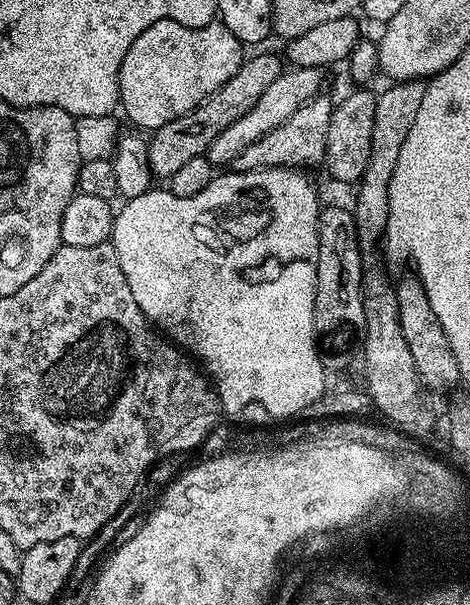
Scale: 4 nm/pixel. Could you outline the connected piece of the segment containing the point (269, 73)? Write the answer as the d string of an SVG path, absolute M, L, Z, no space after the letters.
M256 55L245 58L244 64L210 97L206 97L190 113L182 113L182 117L174 117L166 125L162 125L157 131L151 132L148 139L148 156L150 157L150 169L157 180L168 179L176 175L187 163L192 163L196 158L203 156L208 146L222 133L222 129L233 121L238 121L242 113L246 113L266 93L266 85L272 84L282 74L280 59L276 55Z

